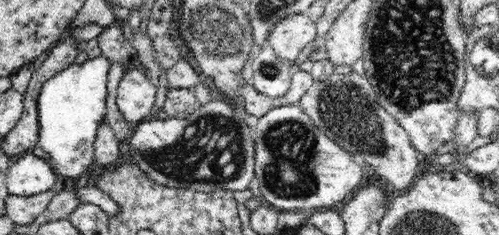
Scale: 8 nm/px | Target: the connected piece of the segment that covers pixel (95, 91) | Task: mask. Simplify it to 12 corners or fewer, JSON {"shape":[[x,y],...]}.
{"shape":[[111,60],[73,62],[41,87],[38,143],[61,179],[95,165]]}

